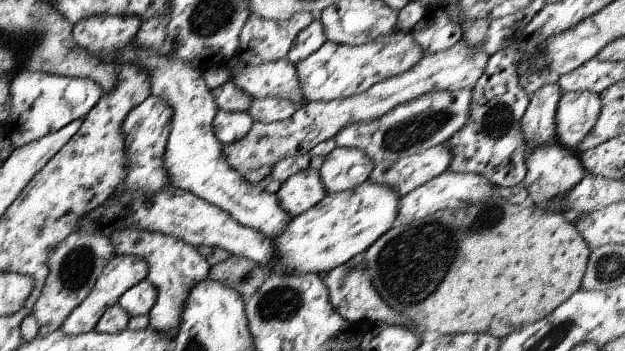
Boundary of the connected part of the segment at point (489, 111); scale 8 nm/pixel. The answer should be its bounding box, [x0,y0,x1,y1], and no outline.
[448,45,531,188]

